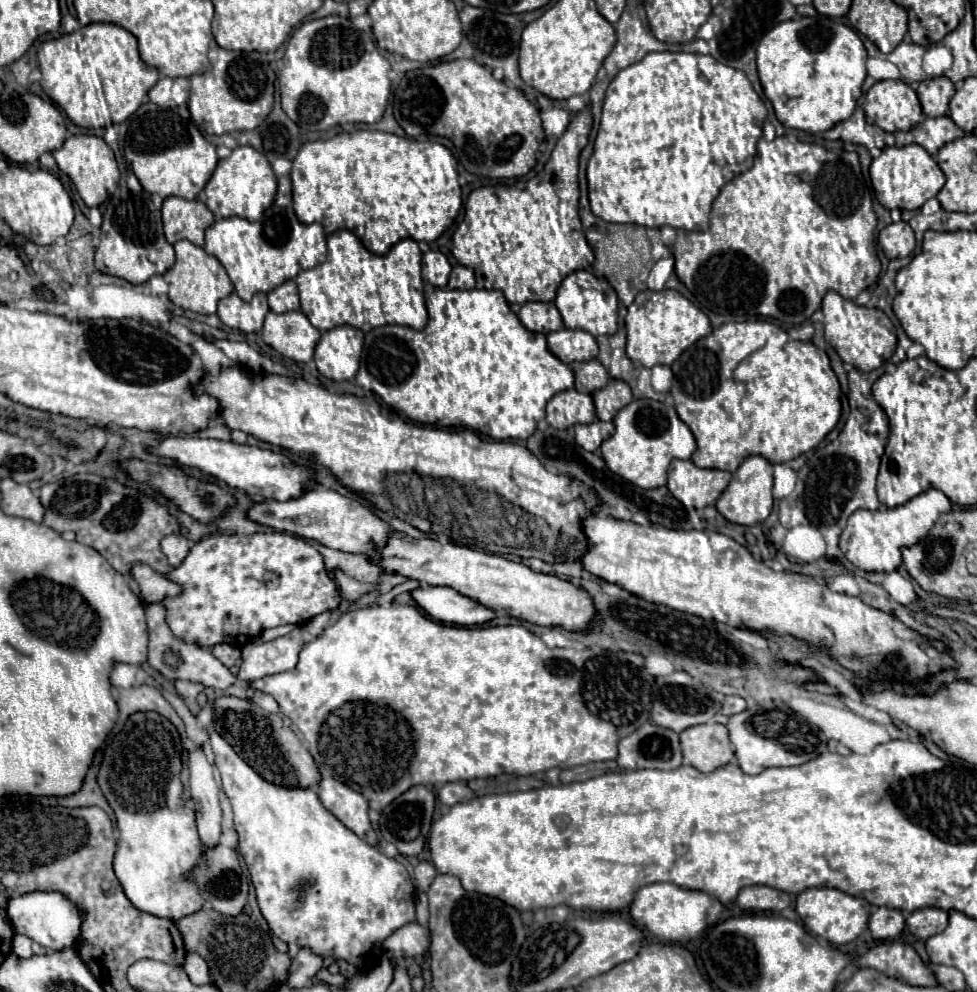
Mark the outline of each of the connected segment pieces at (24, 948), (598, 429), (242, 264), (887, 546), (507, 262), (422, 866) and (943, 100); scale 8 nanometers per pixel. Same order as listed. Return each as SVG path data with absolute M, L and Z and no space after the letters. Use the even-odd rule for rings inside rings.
M17 934L13 938L13 952L19 956L19 958L29 958L31 956L31 940L23 934Z
M595 420L591 424L577 424L575 426L575 440L579 446L583 446L589 452L595 452L605 438L613 434L613 424L611 422L601 422Z
M277 204L267 208L263 218L255 220L255 222L249 222L245 218L217 218L215 224L205 230L205 252L213 254L223 264L223 268L227 270L227 274L235 286L235 292L245 302L249 302L249 298L255 292L269 292L269 290L277 288L281 282L293 280L299 270L313 268L321 262L325 262L325 258L327 258L325 232L323 232L321 224L317 224L317 222L303 224L297 220L293 208L281 208Z
M929 488L907 504L895 508L879 508L879 510L855 510L847 526L841 532L839 546L845 550L847 560L867 572L891 572L901 564L901 546L911 546L917 538L923 538L929 532L929 526L939 518L941 512L951 510L951 500L937 488Z
M589 110L577 112L577 116L571 120L565 134L559 138L559 142L553 148L553 154L543 170L543 182L541 184L541 172L527 180L517 182L513 186L481 186L475 188L465 204L465 218L457 226L453 234L453 256L459 264L473 268L477 278L477 288L493 288L501 290L507 298L507 302L525 304L529 300L537 302L551 302L555 298L555 292L561 284L561 280L575 272L575 270L589 270L594 261L594 253L587 238L583 234L583 226L577 214L579 208L579 182L577 182L577 168L579 168L579 154L583 146L587 144L587 134L591 130L591 118Z
M419 862L415 866L415 888L417 888L417 892L427 892L429 886L431 886L431 882L433 882L433 878L435 878L435 874L437 872L435 872L433 864Z
M937 76L937 78L927 78L919 84L917 88L919 102L923 106L925 116L945 116L949 108L949 100L955 94L955 86L947 76Z

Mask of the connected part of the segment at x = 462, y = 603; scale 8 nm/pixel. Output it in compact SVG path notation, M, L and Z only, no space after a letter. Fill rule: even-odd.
M425 586L411 592L413 600L435 620L457 626L481 626L495 618L495 612L453 588Z

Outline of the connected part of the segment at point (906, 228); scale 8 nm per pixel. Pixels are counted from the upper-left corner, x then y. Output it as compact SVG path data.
M907 222L889 224L879 232L879 246L887 258L905 258L915 250L915 236Z

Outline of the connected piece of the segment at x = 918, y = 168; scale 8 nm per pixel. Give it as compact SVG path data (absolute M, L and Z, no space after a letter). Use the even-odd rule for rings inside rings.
M919 144L909 146L891 146L883 148L881 156L871 162L871 184L875 190L877 200L885 208L899 208L899 210L917 210L923 206L925 200L933 198L945 184L945 174L937 166L935 158L921 148Z

